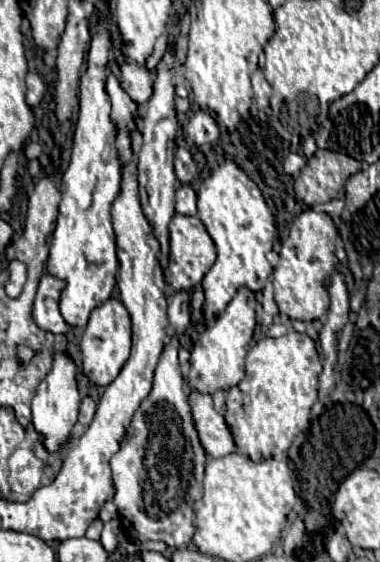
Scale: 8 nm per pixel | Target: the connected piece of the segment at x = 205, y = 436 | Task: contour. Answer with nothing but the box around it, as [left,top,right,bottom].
[189,388,237,458]

